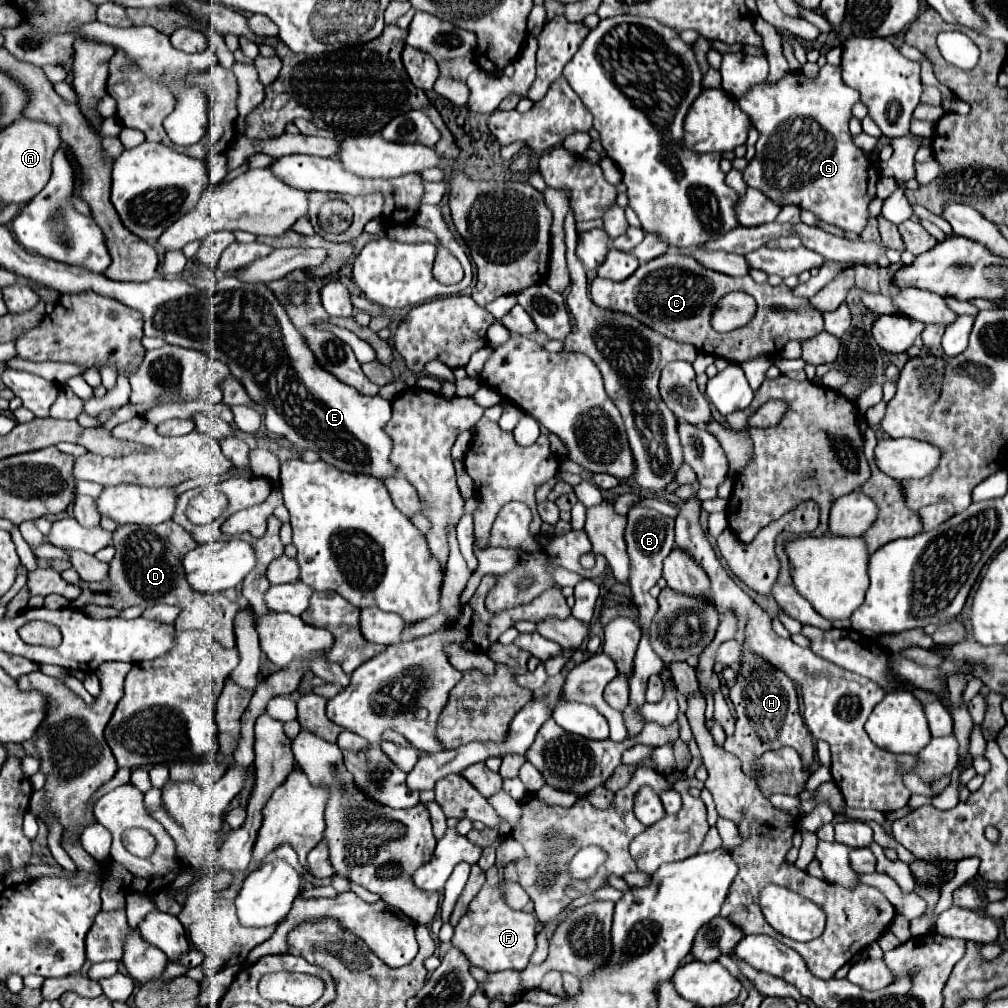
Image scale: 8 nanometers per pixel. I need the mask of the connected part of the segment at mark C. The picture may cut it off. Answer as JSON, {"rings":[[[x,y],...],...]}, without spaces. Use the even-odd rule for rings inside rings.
{"rings":[[[666,253],[662,257],[656,257],[650,263],[640,265],[624,281],[610,281],[610,279],[602,279],[602,277],[594,277],[592,283],[590,283],[590,295],[592,295],[592,301],[596,305],[602,305],[602,307],[614,309],[614,311],[622,311],[622,313],[630,313],[636,321],[642,321],[642,325],[648,325],[650,329],[654,329],[654,331],[658,331],[658,333],[662,333],[662,335],[666,335],[674,341],[694,345],[698,349],[698,353],[724,357],[730,363],[742,363],[742,361],[748,361],[748,359],[758,357],[758,355],[770,355],[770,357],[778,355],[782,351],[782,347],[786,345],[786,341],[790,341],[790,339],[802,341],[802,339],[814,337],[814,335],[824,331],[822,329],[822,315],[808,305],[808,299],[794,297],[790,293],[790,287],[786,287],[784,283],[774,287],[770,283],[756,283],[750,275],[732,277],[732,275],[726,275],[726,273],[718,273],[718,271],[712,271],[712,269],[698,265],[692,257],[680,255],[680,253]],[[726,291],[746,291],[746,293],[750,293],[752,297],[756,297],[758,311],[746,327],[740,327],[740,329],[730,331],[730,333],[716,333],[710,325],[710,313],[714,311],[718,299]]]}

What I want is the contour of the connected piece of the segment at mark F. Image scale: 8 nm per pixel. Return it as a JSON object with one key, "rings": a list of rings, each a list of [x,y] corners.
{"rings":[[[500,867],[488,869],[484,887],[472,899],[468,913],[454,927],[452,937],[452,945],[458,947],[472,965],[488,973],[506,969],[522,971],[530,963],[530,955],[536,949],[536,917],[524,911],[510,909],[502,899],[500,883],[502,883],[502,869]]]}

